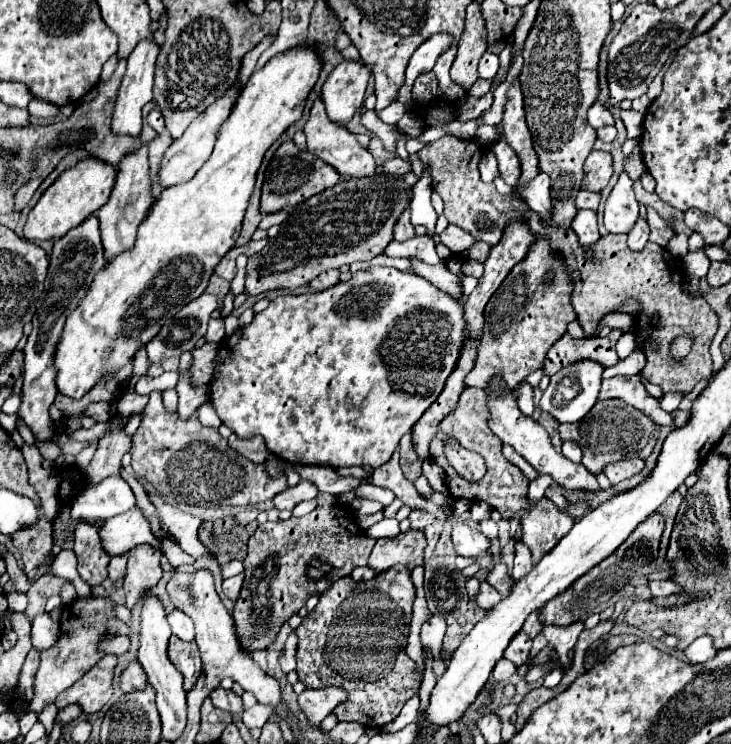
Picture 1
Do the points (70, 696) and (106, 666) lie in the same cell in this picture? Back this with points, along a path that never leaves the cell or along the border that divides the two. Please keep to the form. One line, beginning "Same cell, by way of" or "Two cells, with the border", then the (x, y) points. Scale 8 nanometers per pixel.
Same cell, by way of (92, 688)

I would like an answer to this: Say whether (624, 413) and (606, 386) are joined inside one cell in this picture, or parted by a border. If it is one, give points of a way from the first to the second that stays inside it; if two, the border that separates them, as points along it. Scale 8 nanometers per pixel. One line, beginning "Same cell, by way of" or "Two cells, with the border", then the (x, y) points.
Two cells, with the border (598, 401), (623, 400), (626, 404), (630, 404), (630, 406), (650, 416), (661, 427)

